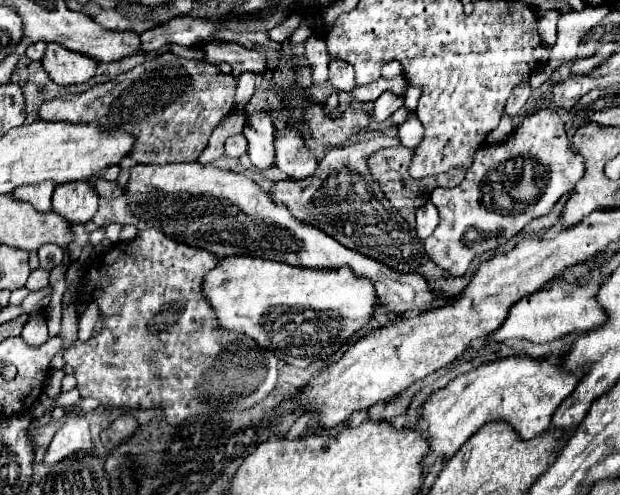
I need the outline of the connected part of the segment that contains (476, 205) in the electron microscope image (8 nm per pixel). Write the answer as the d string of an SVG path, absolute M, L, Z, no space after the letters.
M539 109L535 115L525 117L523 123L501 145L479 149L461 185L453 189L443 187L433 189L431 201L439 211L439 225L433 231L433 235L423 241L427 259L449 271L453 277L465 275L473 259L483 257L487 251L503 245L507 239L519 233L531 219L547 215L551 207L575 187L575 183L583 177L583 173L585 173L583 159L571 147L559 115L553 109Z

